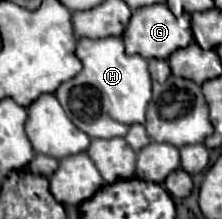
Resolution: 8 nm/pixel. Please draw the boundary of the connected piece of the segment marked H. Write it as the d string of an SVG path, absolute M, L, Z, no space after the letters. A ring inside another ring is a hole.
M80 38L76 46L76 56L82 60L82 70L68 82L60 84L56 90L56 98L68 110L68 116L80 130L84 130L90 138L114 138L126 136L132 124L144 124L146 106L152 100L152 78L148 72L148 60L138 54L126 56L122 38ZM88 86L98 94L98 112L86 112L90 108L80 108L78 100L72 98L74 88Z

